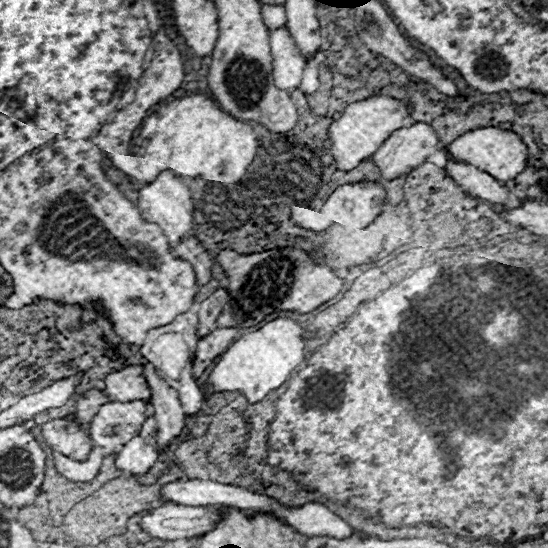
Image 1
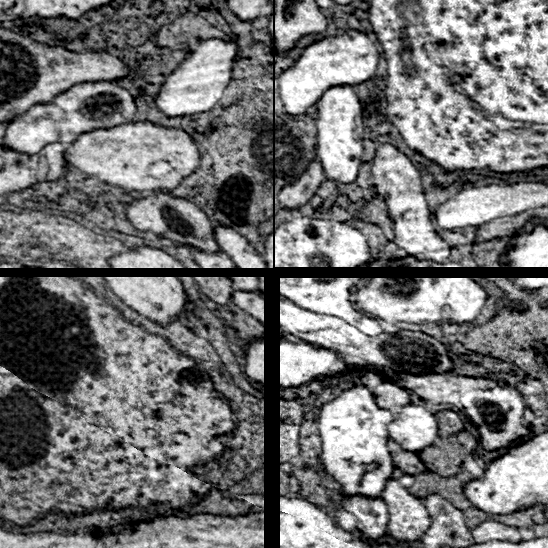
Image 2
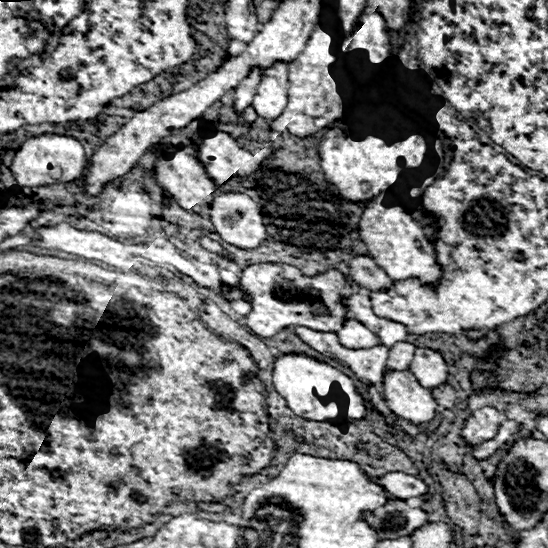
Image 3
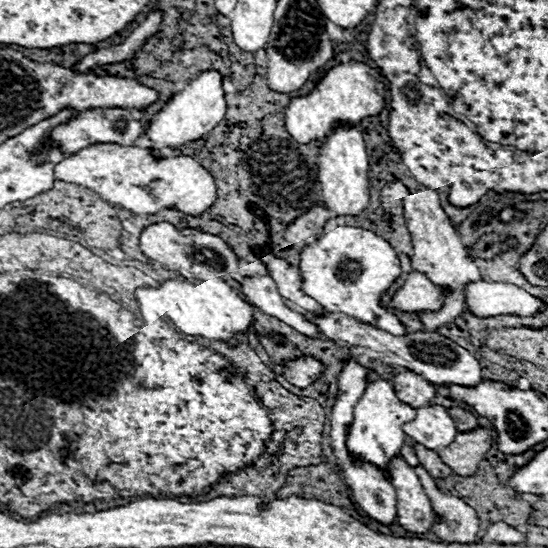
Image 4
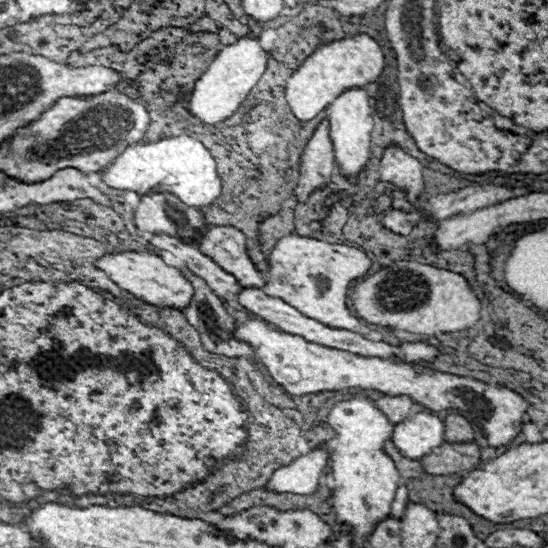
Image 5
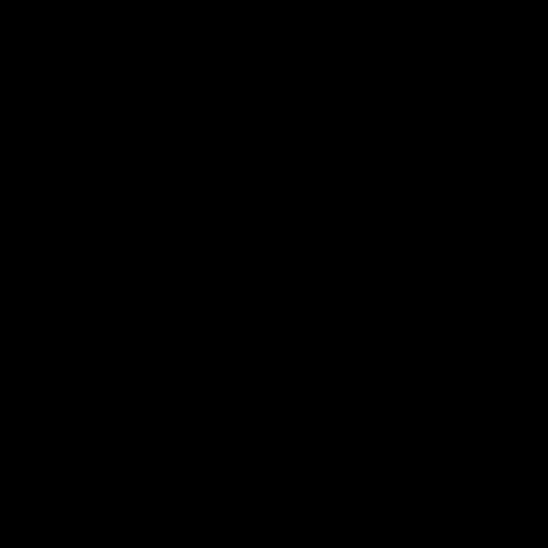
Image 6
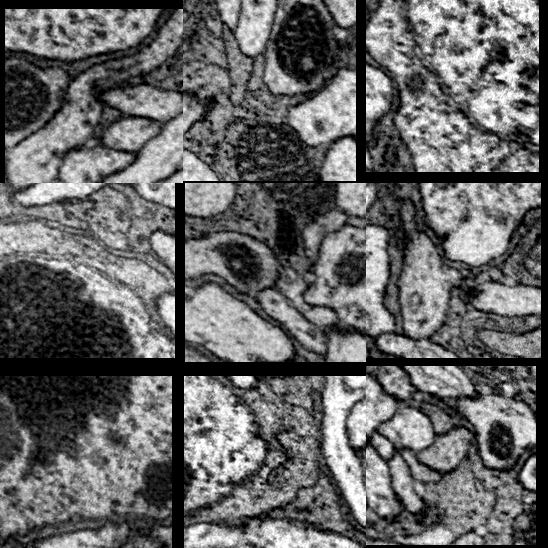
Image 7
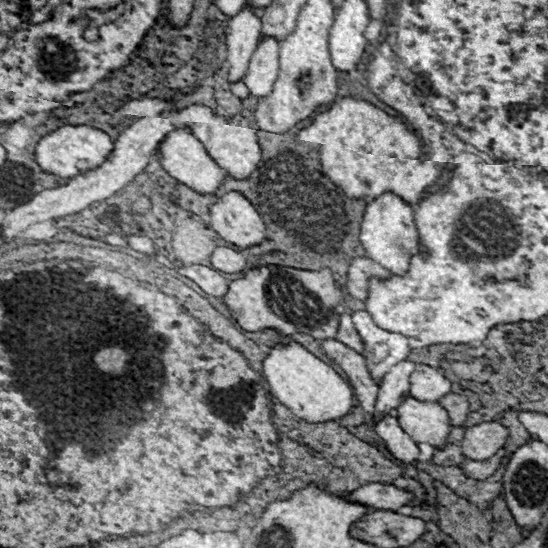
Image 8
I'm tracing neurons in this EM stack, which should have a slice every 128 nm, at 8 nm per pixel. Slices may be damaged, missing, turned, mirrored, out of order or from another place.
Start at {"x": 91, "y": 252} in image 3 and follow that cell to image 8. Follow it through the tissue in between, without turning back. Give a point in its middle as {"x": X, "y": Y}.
{"x": 144, "y": 246}

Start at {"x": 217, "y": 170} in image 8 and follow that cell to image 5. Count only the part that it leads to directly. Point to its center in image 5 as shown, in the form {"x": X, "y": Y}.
{"x": 89, "y": 134}

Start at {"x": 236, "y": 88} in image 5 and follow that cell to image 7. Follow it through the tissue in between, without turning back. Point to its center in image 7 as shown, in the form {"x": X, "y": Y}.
{"x": 156, "y": 162}

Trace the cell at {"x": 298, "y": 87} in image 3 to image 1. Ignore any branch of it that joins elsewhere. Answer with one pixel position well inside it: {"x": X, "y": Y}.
{"x": 240, "y": 78}

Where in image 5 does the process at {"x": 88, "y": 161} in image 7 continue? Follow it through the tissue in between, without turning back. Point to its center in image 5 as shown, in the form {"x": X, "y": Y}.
{"x": 181, "y": 165}

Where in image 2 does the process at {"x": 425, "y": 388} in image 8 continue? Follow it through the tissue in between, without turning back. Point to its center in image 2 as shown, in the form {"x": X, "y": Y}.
{"x": 354, "y": 430}

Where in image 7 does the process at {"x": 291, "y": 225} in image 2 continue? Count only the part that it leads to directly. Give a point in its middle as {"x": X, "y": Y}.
{"x": 358, "y": 269}

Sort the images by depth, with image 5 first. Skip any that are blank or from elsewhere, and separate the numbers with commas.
5, 2, 4, 7, 1, 8, 3

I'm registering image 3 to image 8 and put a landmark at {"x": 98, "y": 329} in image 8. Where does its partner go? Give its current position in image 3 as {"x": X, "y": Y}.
{"x": 77, "y": 336}

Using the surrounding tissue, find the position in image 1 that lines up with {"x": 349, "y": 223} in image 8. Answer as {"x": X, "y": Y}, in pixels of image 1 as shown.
{"x": 198, "y": 217}

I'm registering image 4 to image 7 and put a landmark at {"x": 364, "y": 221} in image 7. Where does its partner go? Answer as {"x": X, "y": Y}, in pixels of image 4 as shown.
{"x": 372, "y": 220}

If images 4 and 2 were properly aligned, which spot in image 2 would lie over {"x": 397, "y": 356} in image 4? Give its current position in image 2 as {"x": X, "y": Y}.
{"x": 380, "y": 356}

